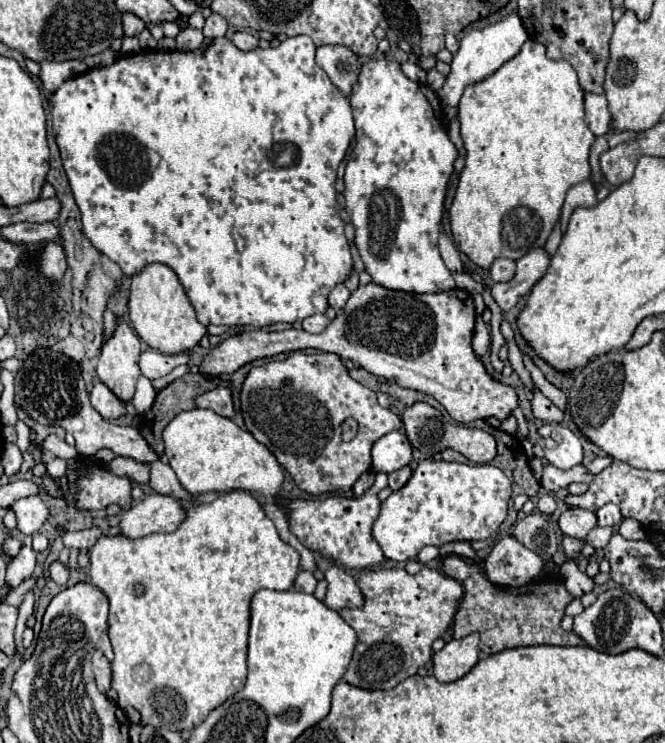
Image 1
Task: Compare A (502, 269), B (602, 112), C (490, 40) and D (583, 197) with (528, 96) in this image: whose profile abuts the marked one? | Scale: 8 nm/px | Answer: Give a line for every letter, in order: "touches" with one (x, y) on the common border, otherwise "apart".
A: touches (504, 257)
B: touches (585, 117)
C: touches (491, 73)
D: touches (567, 193)

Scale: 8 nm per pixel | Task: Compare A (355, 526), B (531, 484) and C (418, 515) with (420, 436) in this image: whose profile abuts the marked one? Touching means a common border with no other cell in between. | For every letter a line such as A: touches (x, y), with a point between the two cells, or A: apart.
A: apart
B: touches (489, 434)
C: touches (481, 463)

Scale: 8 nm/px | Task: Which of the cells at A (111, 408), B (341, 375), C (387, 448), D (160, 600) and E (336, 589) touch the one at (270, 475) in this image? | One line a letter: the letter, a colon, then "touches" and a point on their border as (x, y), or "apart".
A: apart
B: touches (267, 448)
C: apart
D: touches (241, 490)
E: apart

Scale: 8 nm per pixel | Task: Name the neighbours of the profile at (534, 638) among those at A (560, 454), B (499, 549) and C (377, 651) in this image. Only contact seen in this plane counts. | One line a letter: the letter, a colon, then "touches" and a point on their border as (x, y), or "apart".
A: apart
B: touches (508, 586)
C: touches (461, 586)

